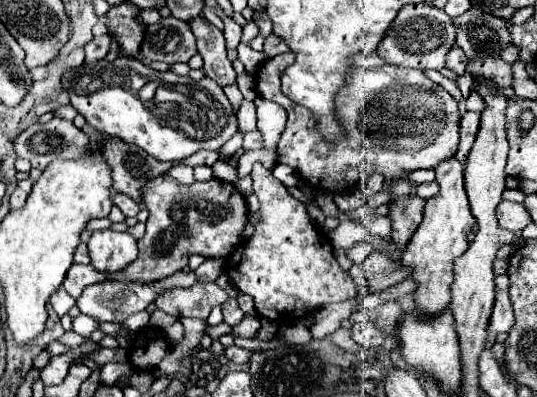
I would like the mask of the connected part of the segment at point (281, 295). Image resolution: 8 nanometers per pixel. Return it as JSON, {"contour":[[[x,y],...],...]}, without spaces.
{"contour":[[[261,162],[253,164],[251,176],[253,192],[261,200],[261,222],[241,252],[233,252],[227,260],[225,274],[237,290],[249,294],[255,300],[255,310],[269,320],[291,318],[295,314],[307,316],[325,304],[355,300],[359,296],[357,282],[337,264],[329,238],[311,224],[305,204],[293,198]]]}

